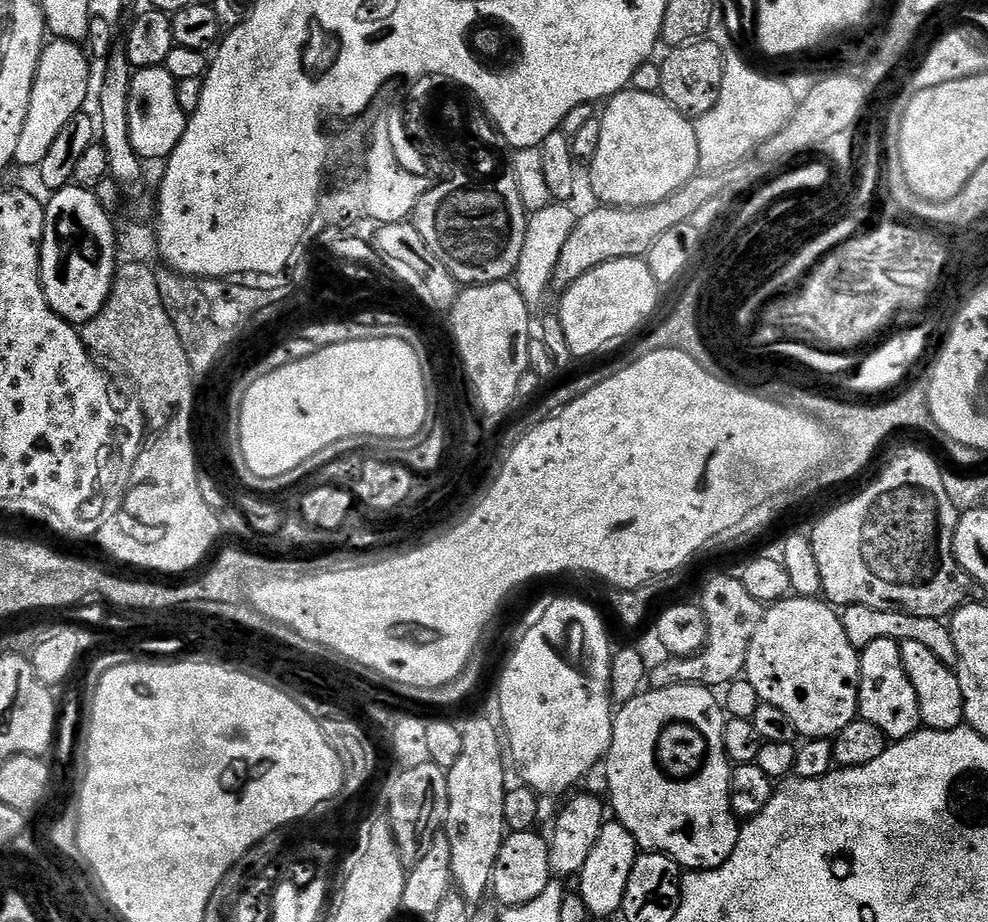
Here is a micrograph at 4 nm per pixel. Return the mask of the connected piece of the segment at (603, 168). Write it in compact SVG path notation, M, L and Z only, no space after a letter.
M625 90L617 92L615 96L607 101L604 116L599 117L602 126L602 138L598 138L598 154L594 154L594 158L590 162L592 168L592 192L601 200L599 203L604 206L613 208L645 208L648 204L654 202L662 202L662 198L666 198L670 194L674 194L674 190L678 190L692 176L697 175L700 168L700 159L698 158L698 138L696 137L695 123L689 117L684 116L678 110L674 110L674 106L670 106L664 97L655 92L637 92L635 90Z

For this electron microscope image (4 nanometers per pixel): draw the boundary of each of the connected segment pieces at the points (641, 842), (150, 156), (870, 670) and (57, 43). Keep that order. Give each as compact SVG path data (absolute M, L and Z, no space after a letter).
M675 684L669 688L645 690L634 699L627 700L624 704L619 705L618 711L615 713L612 722L610 750L602 764L602 769L604 768L605 774L608 775L609 797L607 796L607 799L610 801L611 811L613 808L616 811L615 819L619 824L626 826L626 830L630 830L630 834L634 834L637 849L645 852L665 852L671 860L680 865L681 869L698 872L722 866L722 862L726 862L726 858L730 858L730 854L734 854L734 846L738 846L742 827L741 821L732 812L732 803L730 802L734 765L729 760L722 742L726 712L716 695L717 693L713 689L705 688L702 684Z
M164 67L133 71L130 82L130 142L141 161L167 161L186 134L189 113L178 106L177 81Z
M878 638L878 642L870 642L870 646L859 649L859 654L859 719L874 722L874 726L878 726L878 730L882 730L889 741L905 740L921 727L921 723L918 694L914 694L914 686L910 686L910 678L906 678L906 666L902 666L899 643L890 638Z
M49 39L38 62L38 74L34 78L34 90L30 94L30 110L18 138L15 163L24 168L35 169L46 158L50 145L70 118L74 118L85 107L88 87L92 84L90 56L77 41Z

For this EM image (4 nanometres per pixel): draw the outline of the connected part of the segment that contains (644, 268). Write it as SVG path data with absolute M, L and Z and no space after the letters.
M622 258L600 264L594 270L582 274L578 282L563 289L558 315L566 334L566 346L573 357L592 356L607 344L620 340L640 328L652 316L660 300L661 285L650 274L647 259Z

